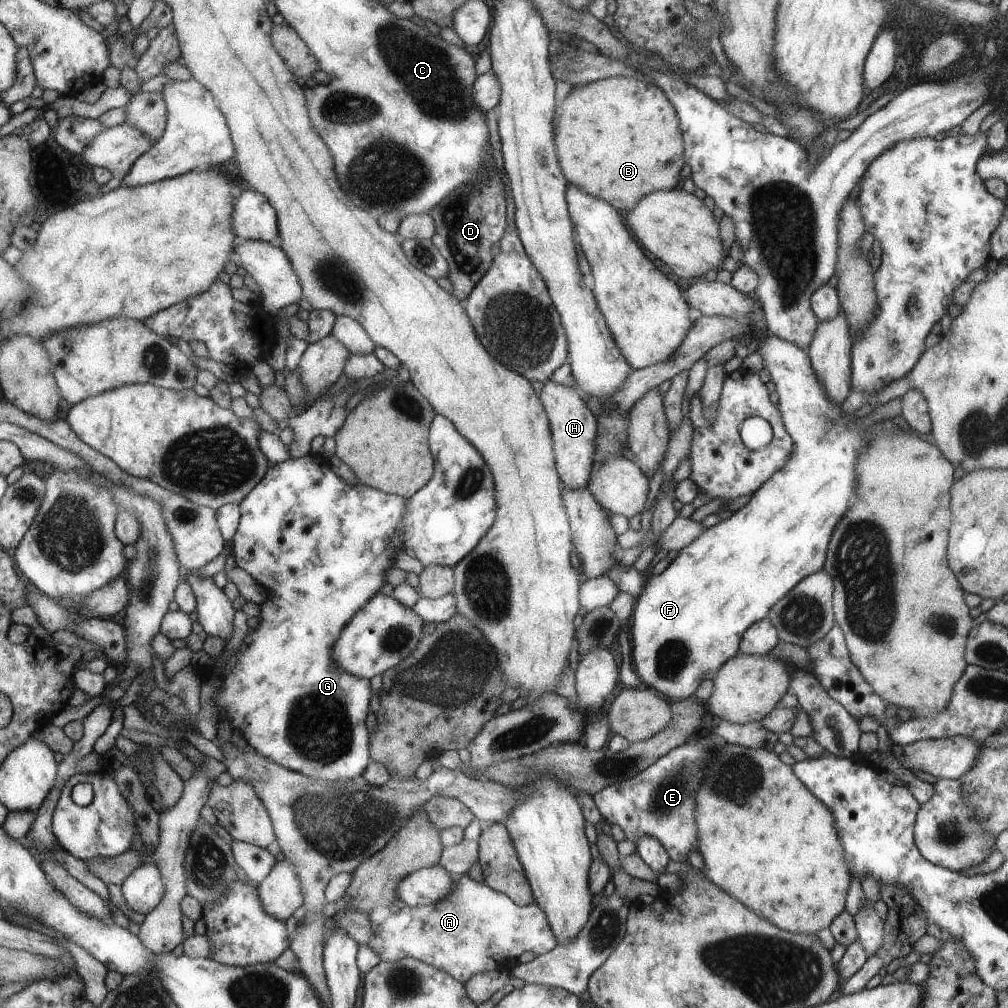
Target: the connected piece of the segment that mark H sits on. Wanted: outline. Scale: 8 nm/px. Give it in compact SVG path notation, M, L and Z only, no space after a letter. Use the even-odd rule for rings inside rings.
M552 378L543 382L540 400L546 410L554 436L555 463L564 488L579 489L590 482L595 454L595 440L598 438L598 422L595 413L587 405L583 394L576 386L556 383Z

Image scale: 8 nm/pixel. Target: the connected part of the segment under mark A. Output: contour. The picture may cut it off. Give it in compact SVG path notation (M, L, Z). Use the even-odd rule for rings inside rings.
M466 875L454 876L455 887L447 897L433 905L421 907L409 907L400 904L393 909L392 916L384 922L373 925L376 934L366 945L375 950L382 961L397 961L406 957L412 957L426 964L444 970L456 980L464 983L471 976L495 971L496 969L509 969L510 961L526 951L536 952L537 955L546 954L557 946L558 941L551 931L547 914L539 904L535 902L526 906L518 906L505 894L492 890L490 886L474 880Z

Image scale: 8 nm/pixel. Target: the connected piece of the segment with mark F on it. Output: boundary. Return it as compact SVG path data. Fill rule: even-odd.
M768 335L758 344L758 354L763 358L763 366L768 370L772 382L778 392L778 404L782 413L785 428L795 441L795 451L791 459L784 465L782 470L775 472L766 483L762 484L753 494L750 502L742 509L734 511L734 515L727 520L721 520L716 526L708 527L700 536L693 540L688 546L685 546L669 566L660 574L650 576L646 580L644 590L637 596L632 614L632 658L634 658L634 670L639 676L642 685L646 686L660 694L664 694L672 700L686 700L692 698L704 679L713 680L719 668L727 663L728 660L738 655L740 643L743 634L759 620L766 619L771 612L771 608L779 602L783 596L792 590L802 579L811 575L813 572L820 571L826 566L826 548L830 542L830 536L840 522L840 518L846 514L850 500L854 496L856 488L856 478L854 478L854 466L856 466L856 456L862 452L862 448L868 444L868 438L872 436L875 439L875 428L879 424L866 428L866 432L858 432L854 426L856 418L844 418L840 416L841 407L836 405L830 397L827 396L826 389L823 388L816 376L815 369L811 364L811 357L806 350L801 349L798 345L792 344L791 341L781 339L774 335Z

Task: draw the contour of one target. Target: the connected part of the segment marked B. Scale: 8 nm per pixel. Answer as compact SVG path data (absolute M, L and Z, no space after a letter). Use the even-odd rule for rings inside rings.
M608 77L572 87L555 110L555 147L559 163L571 184L630 212L639 200L656 191L675 189L682 170L683 132L670 98L654 83L630 77Z

